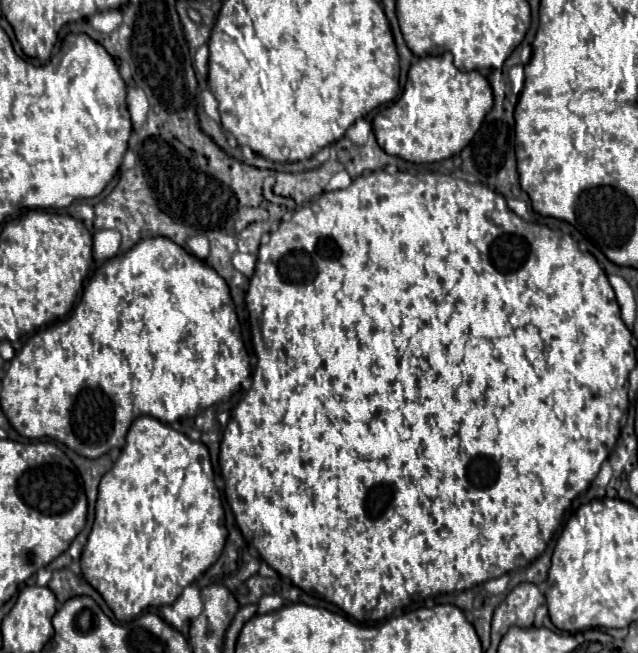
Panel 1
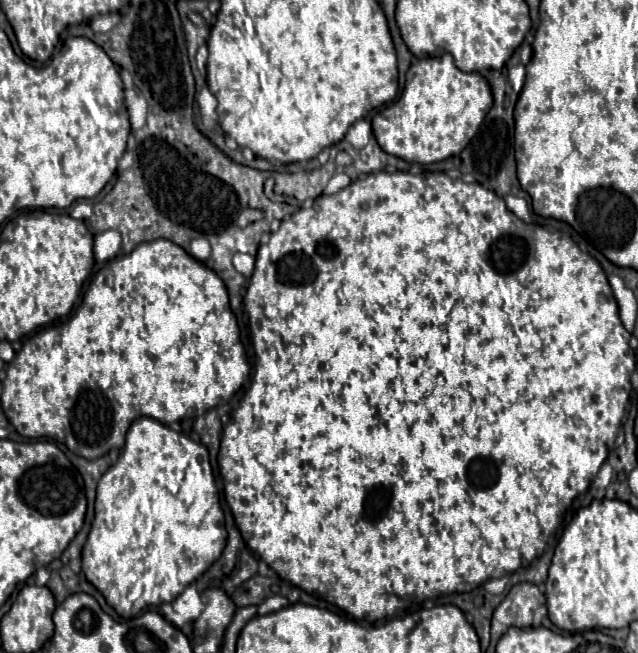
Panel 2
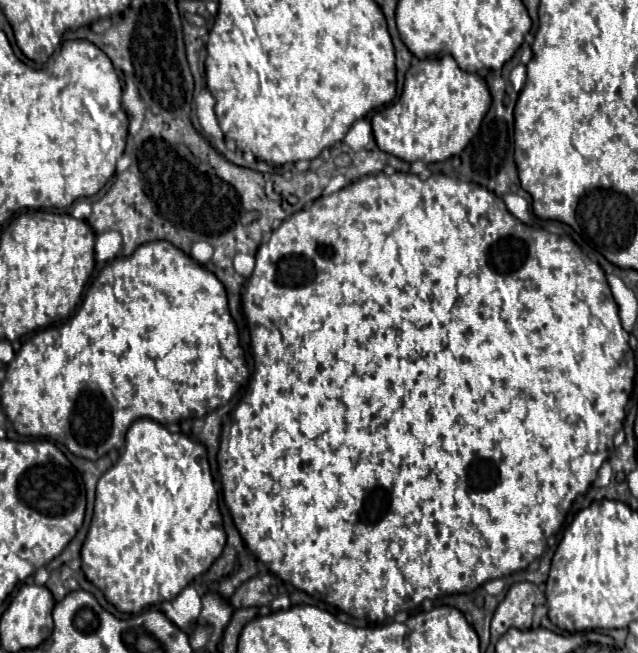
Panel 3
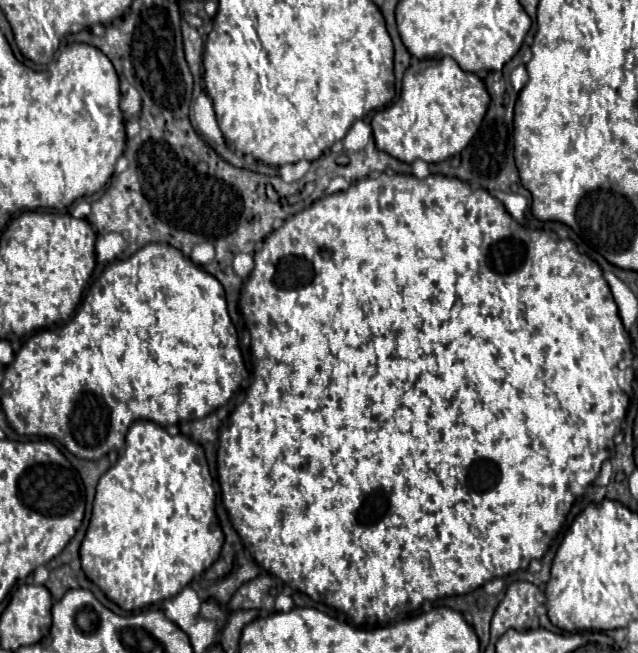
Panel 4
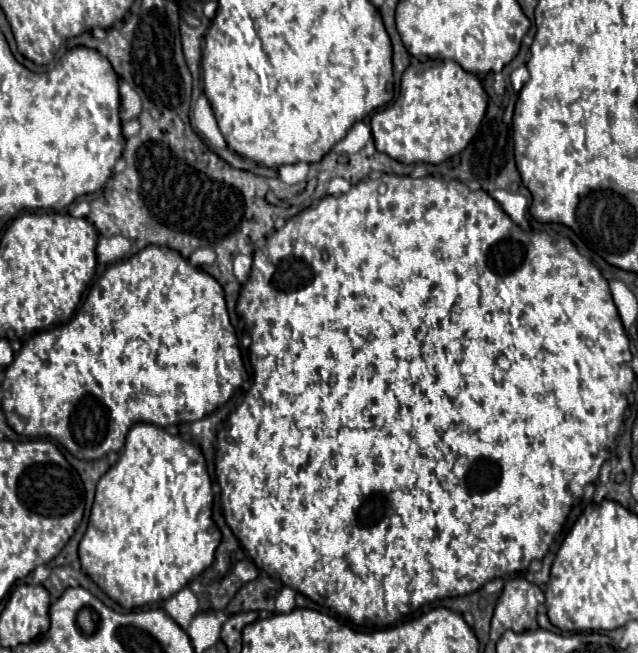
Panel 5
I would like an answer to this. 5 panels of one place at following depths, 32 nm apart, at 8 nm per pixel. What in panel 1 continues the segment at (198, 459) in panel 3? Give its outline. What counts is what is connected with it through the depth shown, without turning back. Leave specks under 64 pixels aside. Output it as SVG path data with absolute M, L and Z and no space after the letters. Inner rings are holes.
M140 416L134 420L132 428L129 428L125 446L123 447L120 458L116 460L116 464L104 474L102 482L100 482L100 490L98 490L98 516L94 518L92 524L92 532L88 536L88 542L82 550L82 558L80 558L80 566L82 566L82 576L84 580L96 588L104 602L112 608L114 616L120 622L130 622L136 616L140 616L144 610L148 608L158 608L158 606L168 606L172 604L186 586L190 586L200 574L204 574L220 556L222 548L224 548L224 540L226 540L226 526L224 526L224 510L222 510L222 502L220 502L220 492L214 484L214 470L210 464L210 454L208 448L202 442L194 442L190 440L186 434L176 432L174 428L170 428L168 424L152 418L152 416Z

